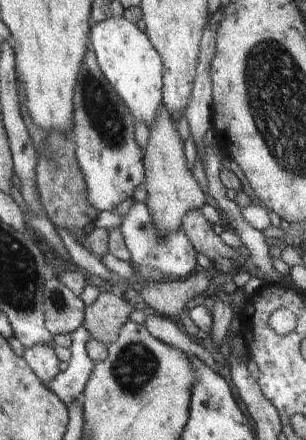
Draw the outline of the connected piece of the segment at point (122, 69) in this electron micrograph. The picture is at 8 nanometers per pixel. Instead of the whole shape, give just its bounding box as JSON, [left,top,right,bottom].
[89,16,163,128]

